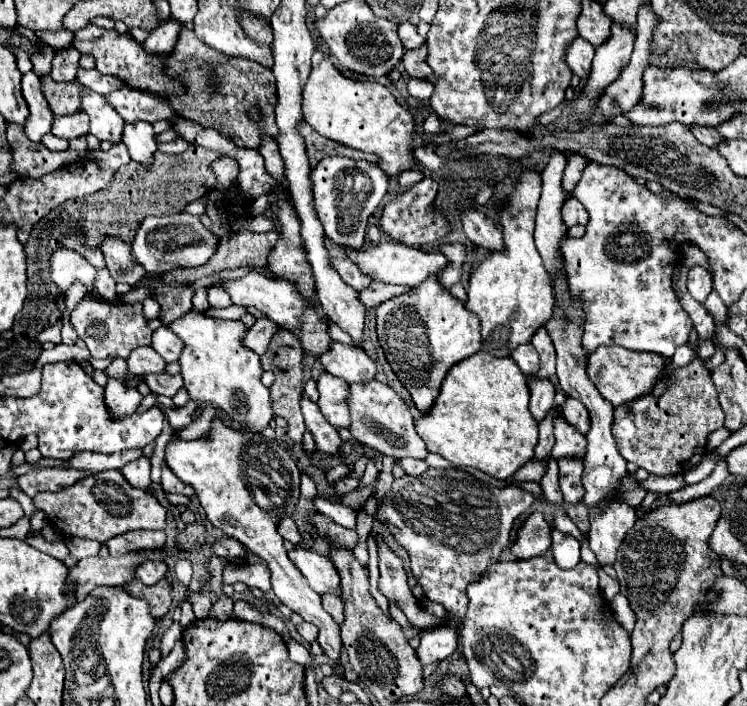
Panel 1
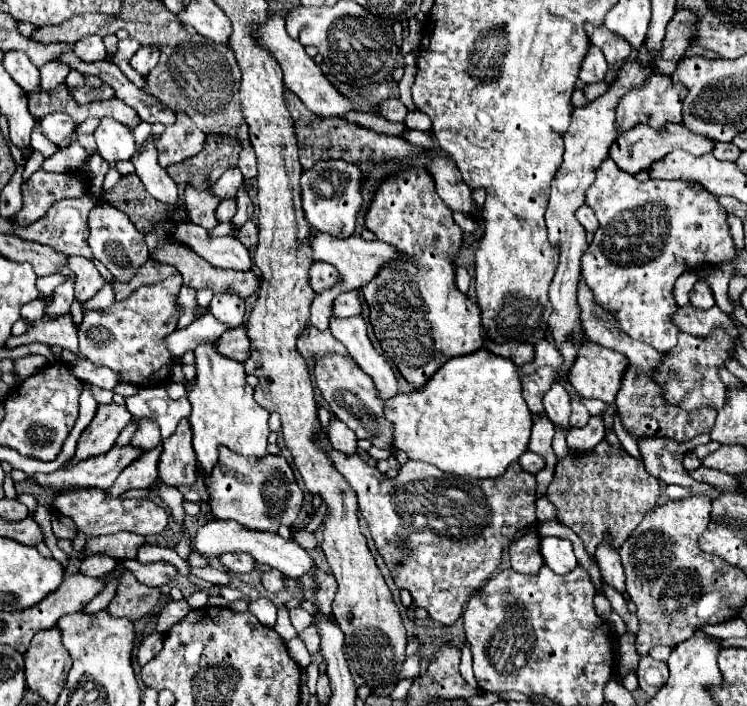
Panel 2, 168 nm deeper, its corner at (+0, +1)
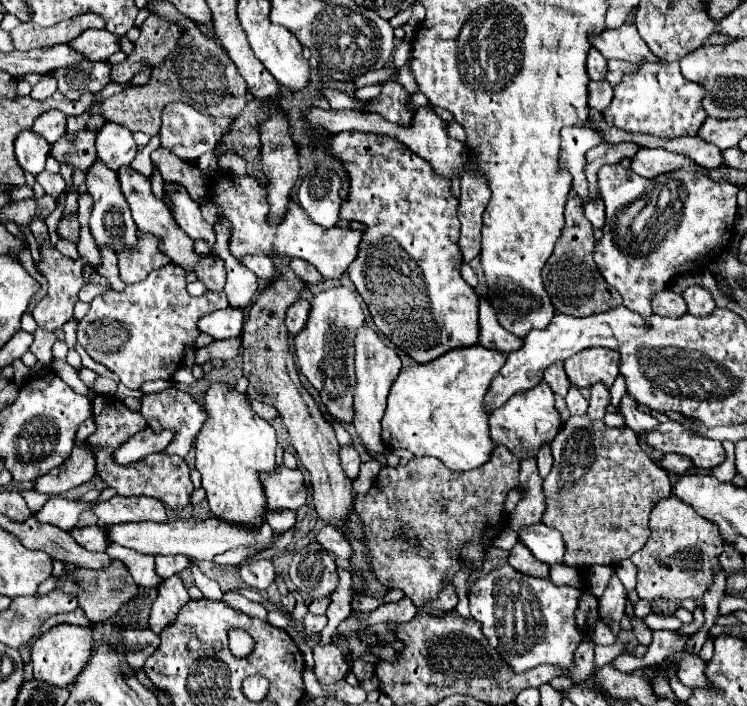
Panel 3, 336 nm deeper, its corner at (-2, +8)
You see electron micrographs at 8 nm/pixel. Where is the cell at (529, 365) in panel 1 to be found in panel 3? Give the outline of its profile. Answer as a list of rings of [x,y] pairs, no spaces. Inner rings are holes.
[[[481,300],[479,304],[479,344],[485,348],[499,350],[503,354],[509,354],[523,344],[521,338],[513,336],[499,324],[489,300]]]

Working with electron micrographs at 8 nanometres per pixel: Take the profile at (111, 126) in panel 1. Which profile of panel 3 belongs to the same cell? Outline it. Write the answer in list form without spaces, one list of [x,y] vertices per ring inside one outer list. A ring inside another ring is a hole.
[[[105,122],[97,136],[97,154],[99,160],[105,162],[111,170],[119,170],[121,166],[129,166],[133,162],[137,144],[125,126]]]

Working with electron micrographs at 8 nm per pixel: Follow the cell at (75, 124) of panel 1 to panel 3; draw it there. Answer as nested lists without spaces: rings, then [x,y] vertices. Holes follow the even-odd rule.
[[[49,110],[45,112],[43,116],[39,116],[33,124],[33,132],[43,136],[49,144],[57,142],[63,134],[65,134],[65,114],[63,112],[57,112],[57,110]]]

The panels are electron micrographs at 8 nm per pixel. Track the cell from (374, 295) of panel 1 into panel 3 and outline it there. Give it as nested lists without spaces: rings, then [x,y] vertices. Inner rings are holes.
[[[345,286],[323,290],[311,298],[309,320],[305,328],[293,338],[295,354],[299,360],[299,370],[307,376],[311,386],[319,392],[325,410],[337,422],[349,424],[353,420],[353,390],[355,390],[355,334],[357,328],[365,326],[365,316],[361,310],[361,300],[357,294]]]

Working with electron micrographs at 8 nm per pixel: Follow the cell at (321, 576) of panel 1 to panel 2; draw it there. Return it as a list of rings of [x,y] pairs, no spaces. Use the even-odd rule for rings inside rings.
[[[215,519],[215,521],[209,521],[203,527],[199,527],[197,537],[195,537],[195,551],[201,555],[207,555],[207,557],[219,557],[221,553],[251,553],[255,561],[265,563],[273,569],[279,569],[287,577],[303,577],[307,571],[313,571],[317,567],[315,561],[311,559],[309,551],[299,547],[295,541],[283,539],[277,533],[249,531],[243,525],[239,525],[237,521]]]

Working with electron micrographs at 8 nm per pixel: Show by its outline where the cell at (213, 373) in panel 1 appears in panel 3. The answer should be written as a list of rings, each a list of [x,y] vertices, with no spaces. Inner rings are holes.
[[[211,384],[205,394],[205,410],[209,420],[197,434],[197,464],[195,468],[203,476],[203,488],[211,512],[227,522],[247,528],[259,528],[269,512],[265,492],[261,488],[261,474],[275,472],[275,430],[269,422],[253,414],[245,396],[225,384]]]

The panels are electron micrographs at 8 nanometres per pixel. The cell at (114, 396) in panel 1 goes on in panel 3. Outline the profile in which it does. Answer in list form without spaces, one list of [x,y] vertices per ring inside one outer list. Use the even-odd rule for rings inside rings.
[[[87,444],[75,446],[65,464],[53,468],[49,474],[35,480],[33,490],[39,494],[59,496],[71,488],[89,482],[95,476],[95,456]]]

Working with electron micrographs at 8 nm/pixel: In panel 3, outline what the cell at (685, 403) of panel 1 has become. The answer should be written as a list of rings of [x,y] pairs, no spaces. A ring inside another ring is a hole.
[[[571,190],[565,204],[565,228],[561,230],[553,256],[549,256],[543,268],[545,290],[557,312],[569,316],[589,316],[607,312],[607,308],[615,308],[621,304],[619,292],[605,284],[605,278],[601,276],[597,264],[593,262],[593,248],[595,248],[593,226],[589,224],[589,220],[585,220],[583,200]]]

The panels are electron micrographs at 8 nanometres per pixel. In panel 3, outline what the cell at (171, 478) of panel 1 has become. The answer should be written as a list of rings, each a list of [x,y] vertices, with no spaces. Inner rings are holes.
[[[167,388],[167,390],[163,390],[163,392],[143,396],[143,398],[141,398],[141,414],[147,418],[149,428],[153,428],[153,430],[157,430],[157,432],[167,430],[167,428],[177,430],[173,442],[167,446],[165,452],[167,452],[167,454],[177,454],[177,456],[181,456],[181,458],[187,456],[193,438],[197,436],[197,432],[203,428],[203,424],[205,424],[205,420],[207,420],[203,406],[199,406],[191,394],[187,394],[187,392],[179,390],[179,388]]]

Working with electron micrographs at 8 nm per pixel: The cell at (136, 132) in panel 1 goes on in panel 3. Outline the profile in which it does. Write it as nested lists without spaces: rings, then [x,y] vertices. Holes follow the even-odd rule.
[[[167,182],[167,184],[165,184],[165,190],[169,192],[169,198],[171,198],[171,202],[173,202],[173,208],[175,208],[175,220],[177,220],[177,224],[179,224],[179,228],[181,228],[189,238],[193,238],[193,240],[205,240],[205,242],[209,244],[209,254],[213,254],[213,256],[217,258],[217,254],[215,254],[215,250],[213,250],[213,246],[215,246],[215,230],[213,230],[211,224],[207,224],[207,222],[201,218],[199,204],[193,202],[193,200],[189,198],[187,190],[185,190],[181,184]]]

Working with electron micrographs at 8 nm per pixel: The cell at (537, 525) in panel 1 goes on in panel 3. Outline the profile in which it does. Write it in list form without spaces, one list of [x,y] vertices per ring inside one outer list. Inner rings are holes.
[[[521,542],[515,544],[515,548],[509,552],[509,564],[527,576],[537,576],[537,578],[547,578],[549,576],[549,566],[541,564],[535,556],[531,556],[529,548],[525,548]]]

